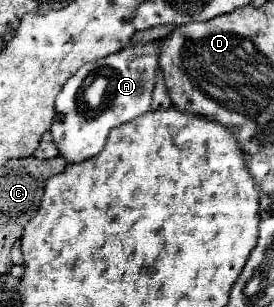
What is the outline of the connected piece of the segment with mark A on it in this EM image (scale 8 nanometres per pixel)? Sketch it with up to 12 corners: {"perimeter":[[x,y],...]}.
{"perimeter":[[159,41],[87,63],[55,99],[67,163],[149,111]]}

